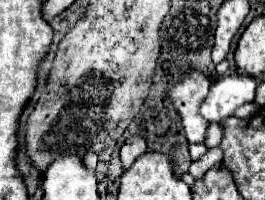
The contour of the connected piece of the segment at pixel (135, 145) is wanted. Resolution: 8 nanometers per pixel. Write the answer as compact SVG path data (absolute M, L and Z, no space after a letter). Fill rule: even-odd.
M131 136L125 140L125 144L121 146L121 166L123 170L131 168L131 164L141 156L145 154L145 140L141 136Z

